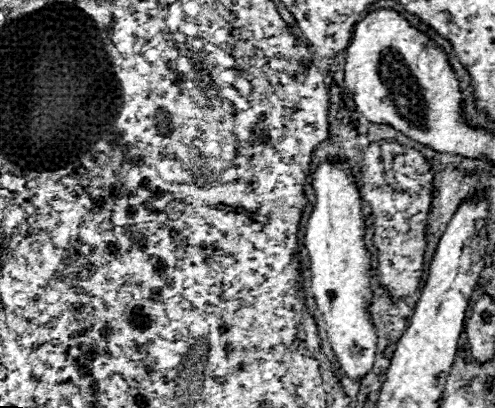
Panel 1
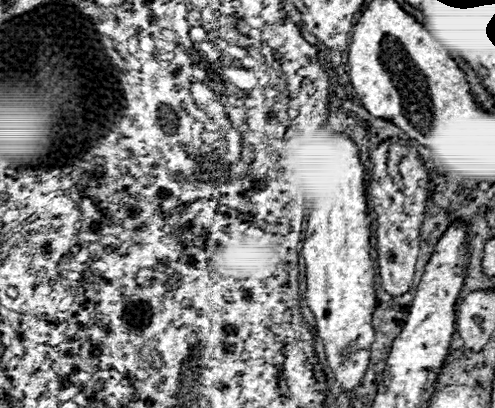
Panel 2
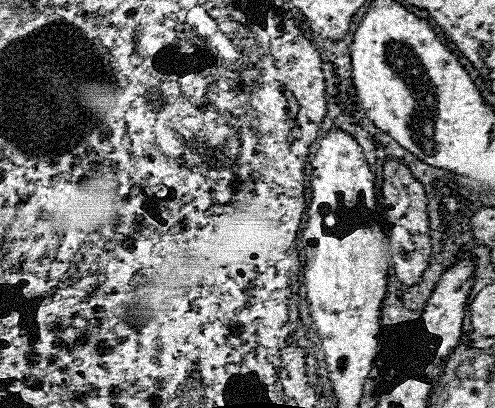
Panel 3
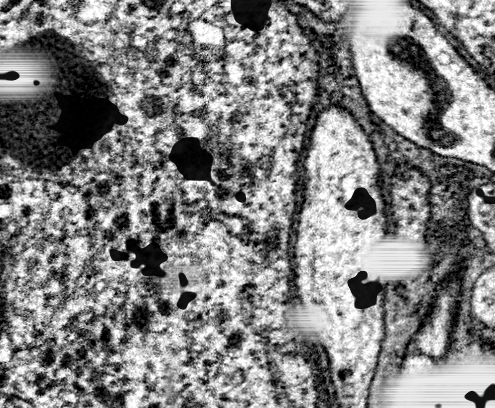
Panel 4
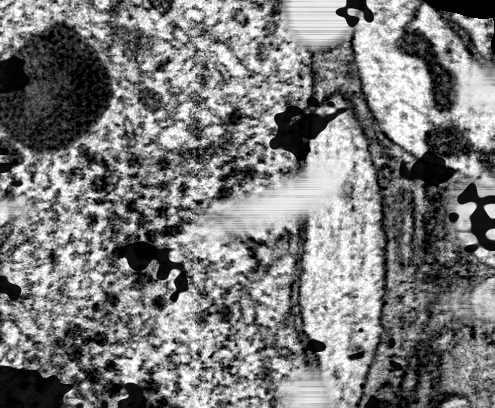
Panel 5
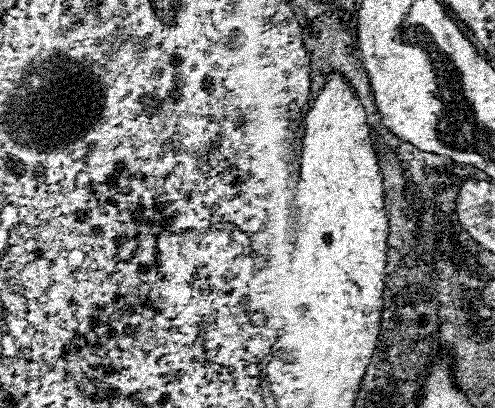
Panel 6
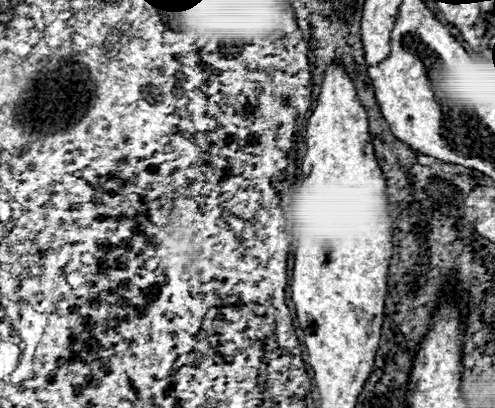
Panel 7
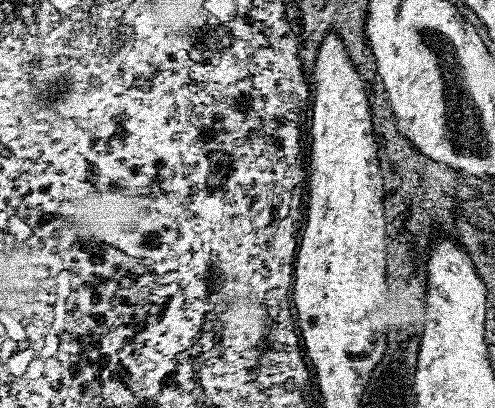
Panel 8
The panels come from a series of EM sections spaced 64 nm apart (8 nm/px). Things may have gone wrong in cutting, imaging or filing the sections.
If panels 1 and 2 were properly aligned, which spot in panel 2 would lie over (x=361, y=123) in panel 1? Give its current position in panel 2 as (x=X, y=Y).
(x=364, y=117)

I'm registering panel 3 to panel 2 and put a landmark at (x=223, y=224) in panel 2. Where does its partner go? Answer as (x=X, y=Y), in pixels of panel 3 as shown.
(x=216, y=219)

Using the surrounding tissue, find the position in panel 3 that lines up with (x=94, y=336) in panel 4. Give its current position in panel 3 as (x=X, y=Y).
(x=84, y=335)

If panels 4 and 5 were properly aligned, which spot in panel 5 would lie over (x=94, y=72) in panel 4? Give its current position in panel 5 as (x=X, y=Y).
(x=102, y=61)

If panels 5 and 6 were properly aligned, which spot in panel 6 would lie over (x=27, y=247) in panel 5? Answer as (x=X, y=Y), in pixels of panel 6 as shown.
(x=29, y=252)

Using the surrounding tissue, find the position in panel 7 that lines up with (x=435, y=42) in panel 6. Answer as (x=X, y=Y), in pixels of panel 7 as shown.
(x=424, y=49)

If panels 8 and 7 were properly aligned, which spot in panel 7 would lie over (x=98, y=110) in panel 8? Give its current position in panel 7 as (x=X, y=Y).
(x=105, y=119)

